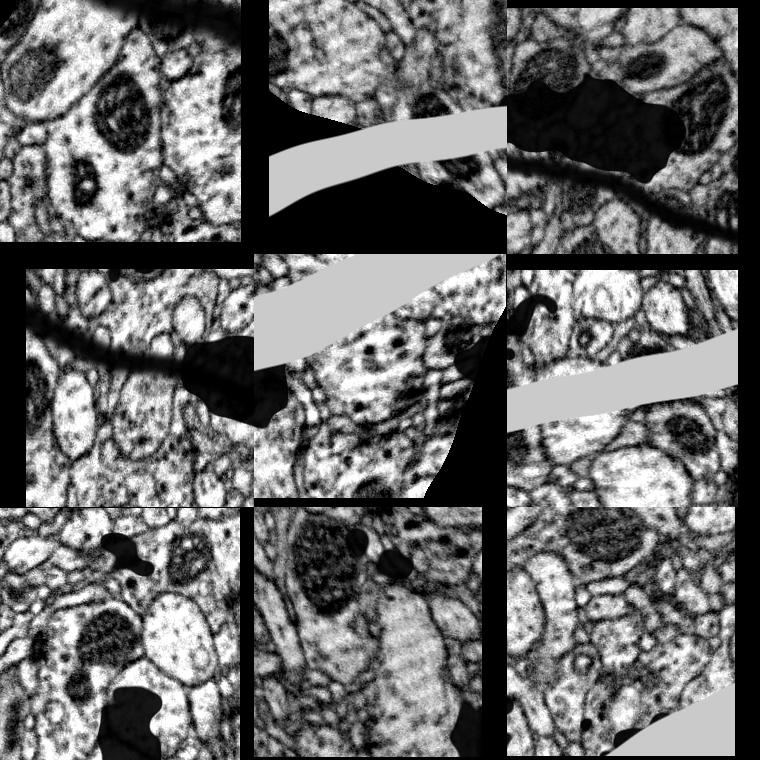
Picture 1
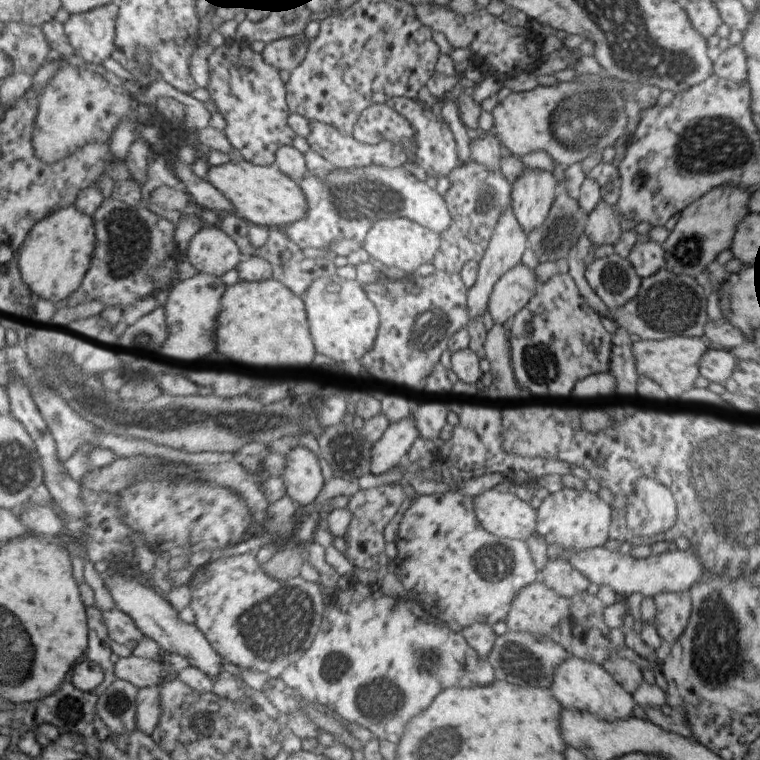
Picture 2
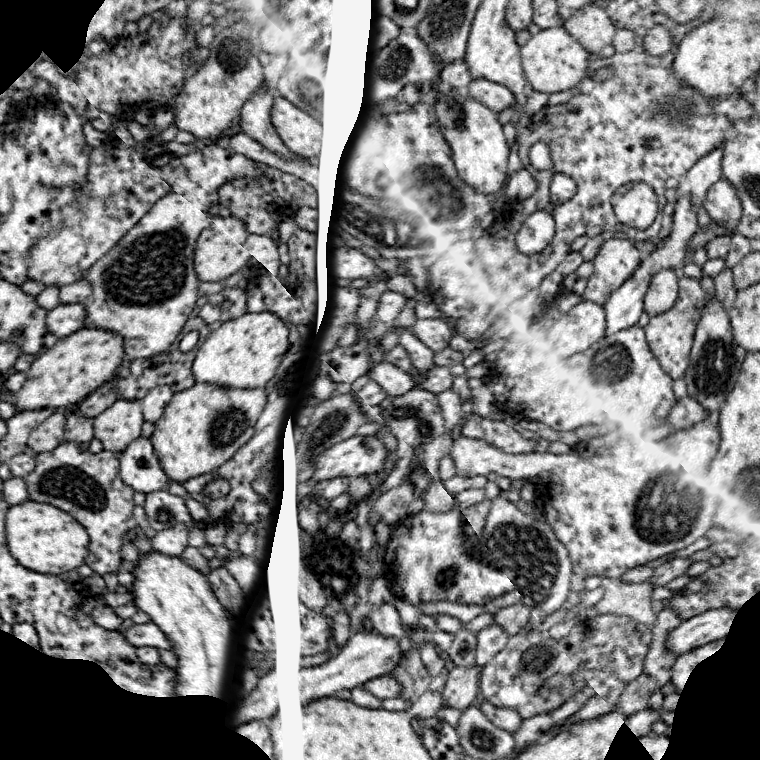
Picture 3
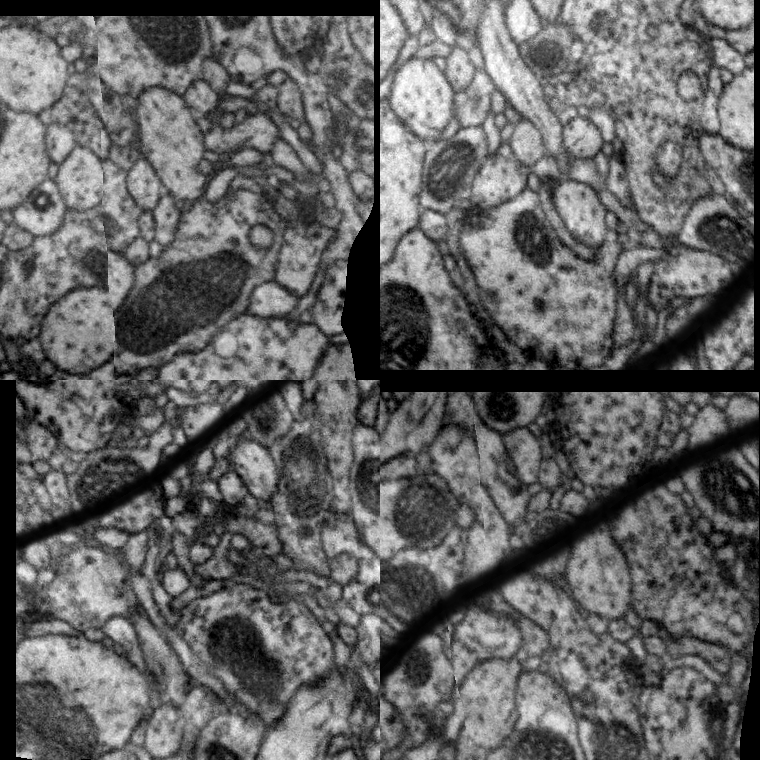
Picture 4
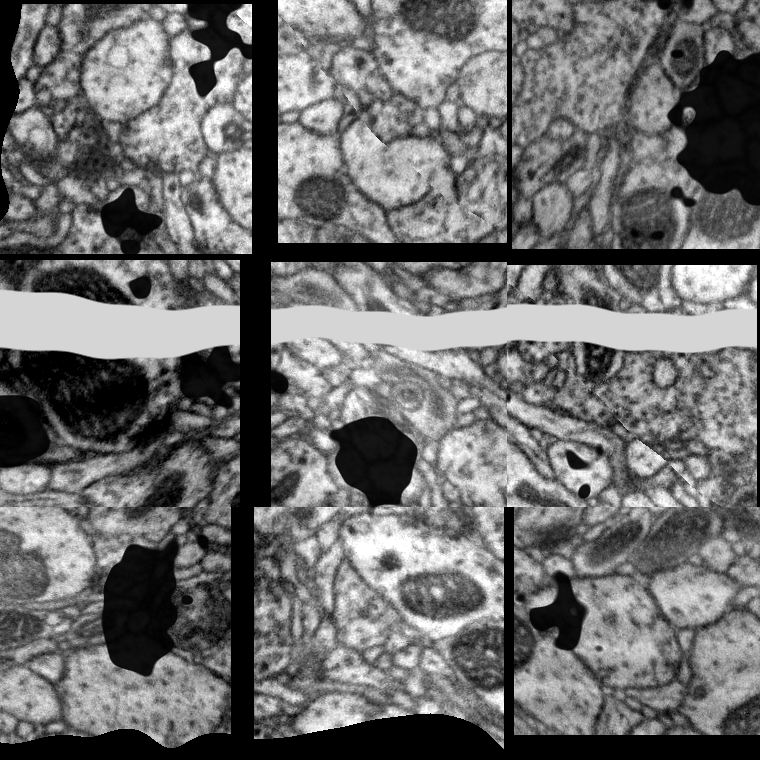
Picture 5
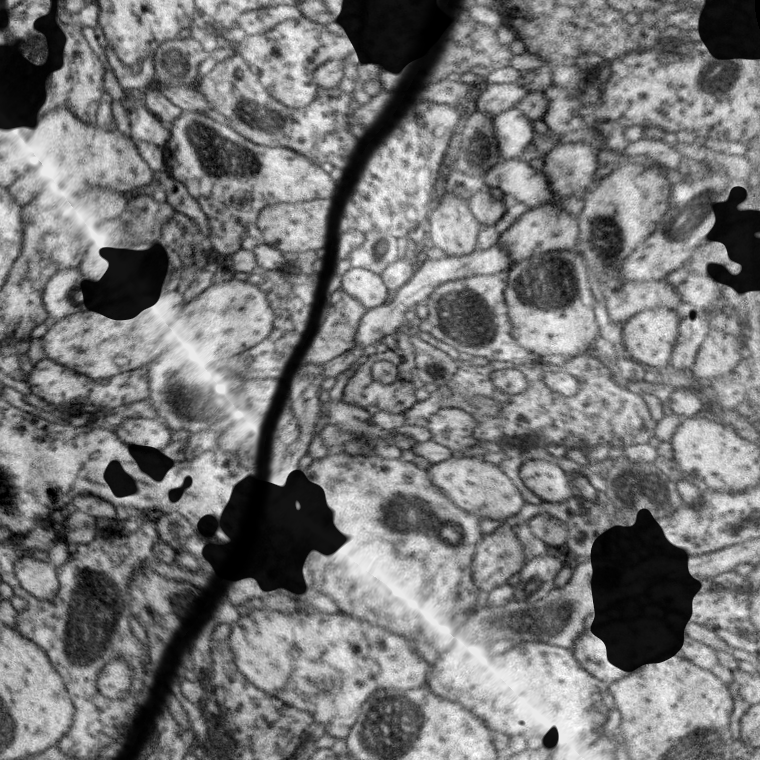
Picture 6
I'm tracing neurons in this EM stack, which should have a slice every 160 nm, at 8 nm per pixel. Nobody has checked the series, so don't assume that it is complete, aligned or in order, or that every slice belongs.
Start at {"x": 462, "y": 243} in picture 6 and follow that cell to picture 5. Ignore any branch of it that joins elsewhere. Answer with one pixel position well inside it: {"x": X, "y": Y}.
{"x": 651, "y": 103}

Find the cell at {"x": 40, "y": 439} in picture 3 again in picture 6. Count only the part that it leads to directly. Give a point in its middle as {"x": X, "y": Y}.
{"x": 102, "y": 206}

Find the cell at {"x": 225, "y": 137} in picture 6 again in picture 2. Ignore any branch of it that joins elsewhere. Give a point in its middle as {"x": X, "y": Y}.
{"x": 342, "y": 206}

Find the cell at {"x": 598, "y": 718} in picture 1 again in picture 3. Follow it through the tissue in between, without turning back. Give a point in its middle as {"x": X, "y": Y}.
{"x": 42, "y": 159}

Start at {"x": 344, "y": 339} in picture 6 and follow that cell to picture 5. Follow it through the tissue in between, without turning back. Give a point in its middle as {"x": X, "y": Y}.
{"x": 487, "y": 274}

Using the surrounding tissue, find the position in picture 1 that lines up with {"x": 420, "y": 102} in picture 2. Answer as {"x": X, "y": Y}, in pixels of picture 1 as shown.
{"x": 654, "y": 637}

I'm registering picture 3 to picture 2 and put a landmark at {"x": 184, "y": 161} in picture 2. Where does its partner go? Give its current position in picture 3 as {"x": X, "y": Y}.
{"x": 17, "y": 414}

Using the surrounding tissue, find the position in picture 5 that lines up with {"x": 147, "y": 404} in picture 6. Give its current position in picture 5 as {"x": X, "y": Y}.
{"x": 305, "y": 281}

